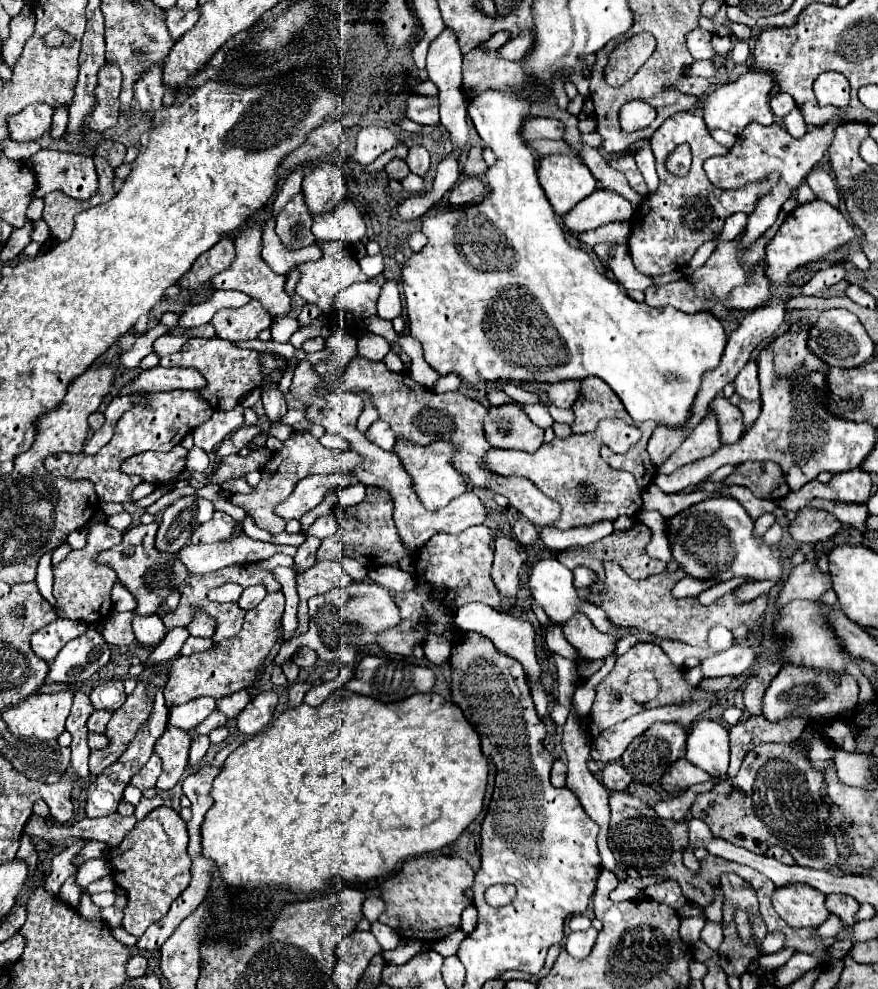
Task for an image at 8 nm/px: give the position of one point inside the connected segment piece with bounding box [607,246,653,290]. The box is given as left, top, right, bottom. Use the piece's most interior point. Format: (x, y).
(619, 262)

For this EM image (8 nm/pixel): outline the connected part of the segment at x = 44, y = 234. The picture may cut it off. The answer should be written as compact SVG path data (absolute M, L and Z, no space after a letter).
M39 220L39 222L35 222L35 230L33 230L33 240L35 242L39 242L39 244L43 244L45 240L49 240L49 236L51 236L51 232L49 232L49 226L43 222L43 220Z

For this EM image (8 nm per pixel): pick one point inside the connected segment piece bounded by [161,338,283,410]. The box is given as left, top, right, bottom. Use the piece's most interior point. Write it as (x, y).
(231, 372)

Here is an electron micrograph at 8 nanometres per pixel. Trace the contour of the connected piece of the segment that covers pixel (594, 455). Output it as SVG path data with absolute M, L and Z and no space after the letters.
M597 428L587 434L571 434L565 440L555 438L549 444L543 444L535 454L519 452L519 450L501 450L495 448L485 458L485 468L503 476L523 476L531 480L545 496L553 498L561 506L561 516L555 522L555 528L569 530L577 526L593 526L603 520L615 520L619 516L635 518L643 508L641 490L635 478L627 472L611 468L601 456L599 450L603 446L607 434Z

